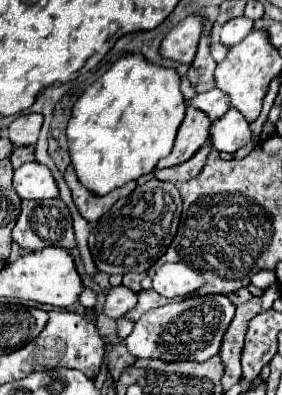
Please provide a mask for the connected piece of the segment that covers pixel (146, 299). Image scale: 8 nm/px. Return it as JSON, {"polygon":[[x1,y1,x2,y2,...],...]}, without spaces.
{"polygon":[[143,290,143,292,139,292,139,302,135,304,135,310,127,312,125,318,131,320,131,322,137,322,147,310,157,308,157,306,163,306,163,304,167,304,167,298,159,296,159,294,153,292,153,290]]}

